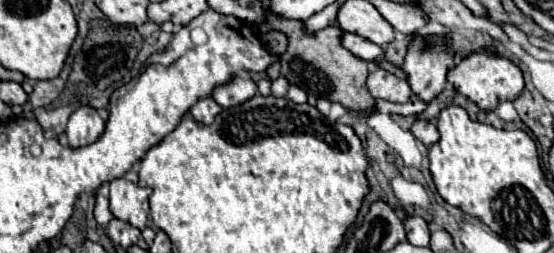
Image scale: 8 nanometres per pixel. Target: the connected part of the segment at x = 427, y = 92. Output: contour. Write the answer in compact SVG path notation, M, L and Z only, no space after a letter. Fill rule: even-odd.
M414 38L402 70L406 72L406 82L418 100L428 104L444 90L446 74L454 66L454 56L446 54L442 44L424 52L424 42L424 38Z

